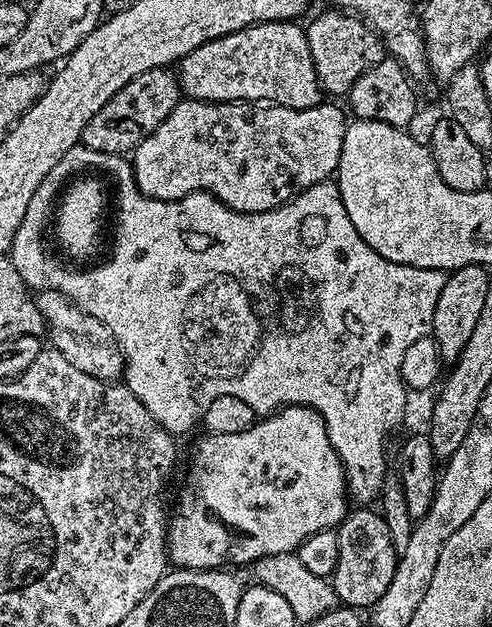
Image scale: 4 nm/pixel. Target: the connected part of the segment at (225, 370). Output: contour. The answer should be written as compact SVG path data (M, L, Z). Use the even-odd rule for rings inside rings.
M83 143L75 145L72 150L74 169L66 173L60 180L60 185L57 185L54 200L49 206L49 215L44 217L44 225L40 229L40 245L44 245L44 253L48 253L48 257L52 257L60 269L66 270L65 273L52 273L52 289L67 297L82 312L101 320L115 335L127 357L127 387L140 400L142 407L154 415L163 429L173 435L181 435L180 433L190 432L195 425L199 426L203 422L206 407L210 407L210 403L222 395L234 395L242 399L242 403L250 403L257 415L274 413L286 405L305 405L326 423L330 445L344 464L349 498L358 503L371 502L368 501L371 497L379 498L385 476L389 472L388 465L384 462L384 448L388 445L388 436L399 427L410 396L400 370L402 359L417 339L427 337L432 332L434 307L438 307L438 295L442 295L445 270L419 269L413 265L394 263L378 255L378 251L374 251L374 247L370 247L366 239L354 231L354 223L350 223L350 215L346 215L346 207L342 203L340 186L331 180L320 181L277 209L261 213L239 213L229 205L223 205L212 193L191 193L177 201L160 201L157 205L148 205L148 209L132 209L132 213L144 213L144 217L131 217L130 221L120 201L122 187L111 183L116 178L116 168L121 165L121 158L114 153L94 151ZM124 219L128 225L132 225L132 229L136 229L132 237L122 237Z

